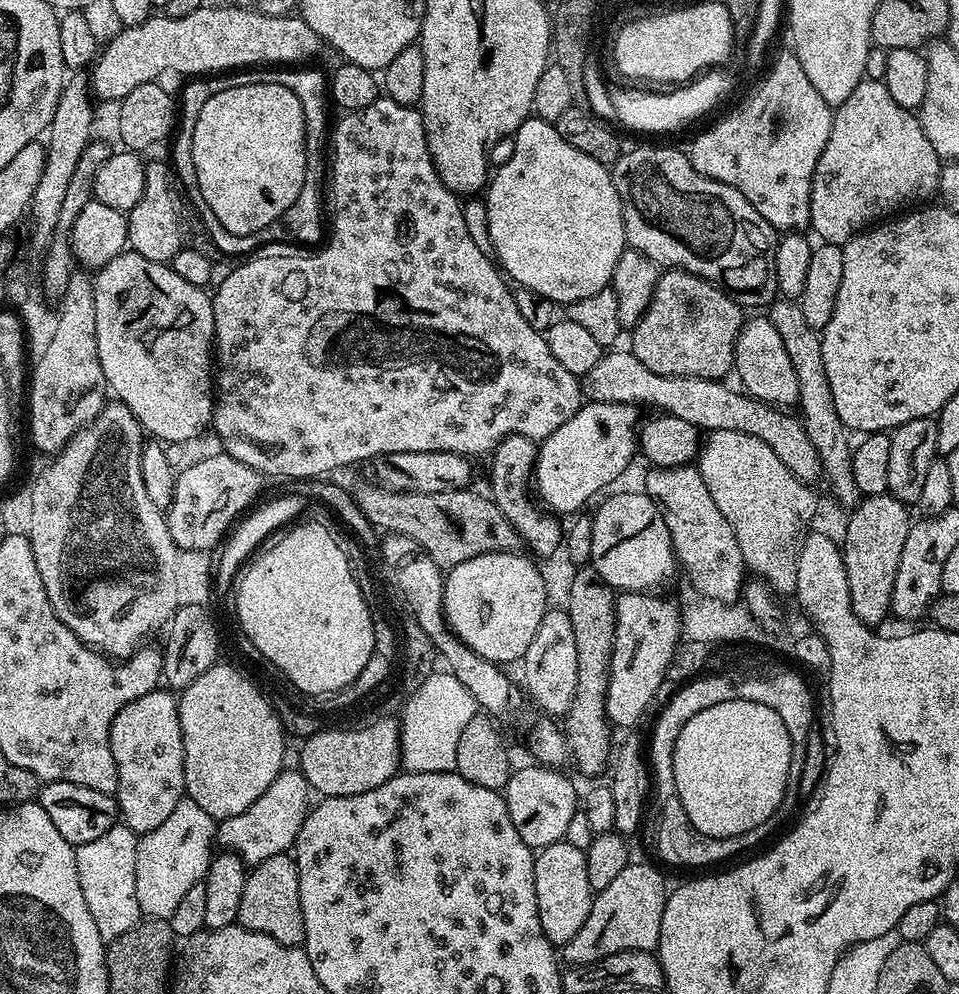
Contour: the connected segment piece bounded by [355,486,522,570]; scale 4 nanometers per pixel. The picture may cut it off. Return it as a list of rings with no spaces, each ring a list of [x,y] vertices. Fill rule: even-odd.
[[[375,486],[364,488],[355,493],[356,504],[366,514],[366,518],[377,529],[388,534],[405,536],[418,542],[420,551],[424,552],[442,570],[447,570],[466,562],[475,556],[487,552],[515,552],[521,547],[520,535],[510,526],[510,522],[502,510],[487,495],[479,496],[473,490],[457,490],[455,492],[439,492],[438,494],[422,494],[421,492],[396,492],[392,488]]]

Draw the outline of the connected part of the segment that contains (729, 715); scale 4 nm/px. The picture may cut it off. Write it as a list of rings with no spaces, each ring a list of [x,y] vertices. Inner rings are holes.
[[[720,700],[718,706],[698,710],[674,746],[674,786],[676,797],[686,810],[686,818],[702,834],[710,838],[730,838],[761,826],[780,808],[788,791],[787,782],[792,774],[792,743],[786,722],[770,710],[770,706],[753,700]]]

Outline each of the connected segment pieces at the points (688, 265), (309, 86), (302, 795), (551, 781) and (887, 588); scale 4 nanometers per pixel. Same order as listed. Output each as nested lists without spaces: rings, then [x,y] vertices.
[[[632,148],[629,152],[627,149],[610,171],[622,202],[627,247],[646,254],[661,269],[680,268],[718,285],[745,309],[764,310],[777,299],[777,237],[741,192],[698,174],[687,155],[676,148]]]
[[[280,66],[275,70],[232,70],[227,74],[208,74],[197,76],[187,81],[188,85],[178,92],[178,127],[171,141],[172,152],[176,156],[184,156],[191,162],[194,158],[194,122],[198,122],[198,113],[202,106],[214,94],[222,90],[230,90],[234,86],[247,84],[281,84],[286,86],[298,98],[304,115],[304,153],[306,154],[306,178],[302,182],[302,190],[298,198],[294,198],[294,206],[286,210],[282,224],[296,240],[304,244],[319,245],[326,236],[326,149],[330,144],[330,120],[328,124],[328,108],[330,109],[330,84],[316,68],[312,66]]]
[[[285,767],[270,786],[242,814],[234,814],[228,820],[219,821],[216,830],[216,844],[221,849],[230,850],[238,855],[248,866],[255,866],[266,858],[285,855],[295,845],[298,830],[302,830],[302,822],[310,811],[310,789],[306,778],[295,767]]]
[[[547,766],[517,767],[502,789],[506,806],[510,810],[510,822],[514,822],[514,830],[522,837],[522,842],[533,850],[539,850],[559,844],[566,834],[566,826],[570,826],[570,818],[578,810],[578,792],[563,775],[563,771]]]
[[[890,494],[882,496],[866,496],[851,511],[848,529],[842,539],[844,565],[846,566],[846,582],[850,586],[850,602],[852,609],[863,624],[880,626],[884,619],[889,619],[892,610],[892,595],[894,594],[894,578],[898,574],[898,562],[902,559],[902,546],[906,546],[906,534],[912,528],[913,517],[908,517],[909,505]]]

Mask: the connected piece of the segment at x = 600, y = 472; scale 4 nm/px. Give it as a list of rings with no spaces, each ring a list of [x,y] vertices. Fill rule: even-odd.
[[[584,402],[570,422],[539,441],[534,469],[534,492],[539,503],[553,514],[576,512],[599,488],[612,484],[638,452],[638,419],[635,403]]]

